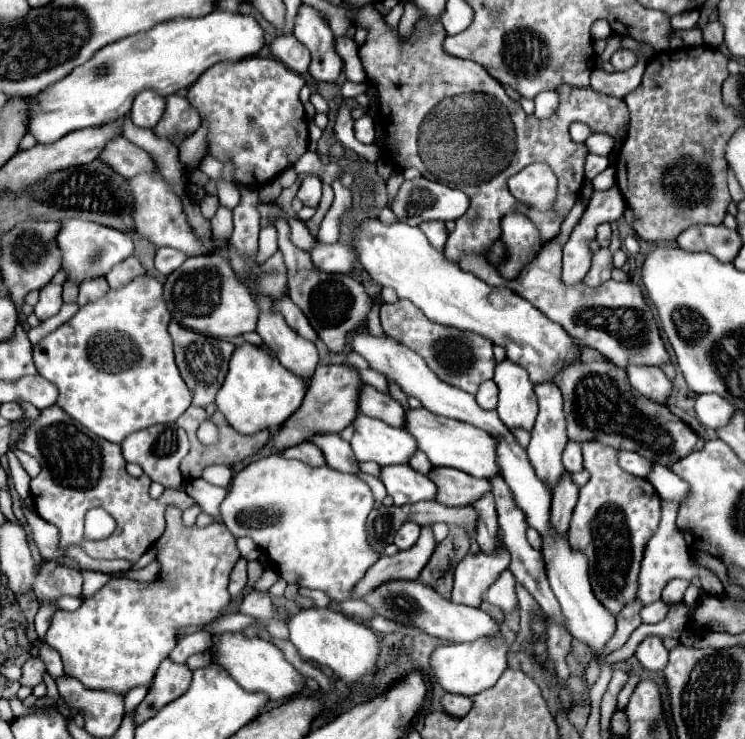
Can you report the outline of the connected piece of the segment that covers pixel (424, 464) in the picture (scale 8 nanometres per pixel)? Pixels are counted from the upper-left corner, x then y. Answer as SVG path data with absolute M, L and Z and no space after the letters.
M418 451L418 453L410 459L410 467L412 467L412 469L416 469L416 471L420 471L422 475L428 475L428 473L430 473L430 469L432 469L430 461L424 457L424 453L422 453L422 451Z

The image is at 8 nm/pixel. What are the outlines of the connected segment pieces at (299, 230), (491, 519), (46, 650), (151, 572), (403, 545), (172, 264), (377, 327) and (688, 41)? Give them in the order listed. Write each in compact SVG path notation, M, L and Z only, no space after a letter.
M290 219L288 221L290 223L290 227L292 227L292 243L296 245L296 247L300 247L300 249L304 249L304 251L310 251L310 249L314 249L316 247L316 239L308 233L308 229L306 229L306 225L300 221L300 219Z
M490 495L480 497L478 501L474 501L470 507L474 507L478 511L478 519L476 519L476 541L482 547L482 551L490 553L498 547L498 521L496 521L496 509L494 509L494 499Z
M42 643L42 645L40 645L40 657L44 659L50 677L54 677L54 679L66 677L64 667L62 667L62 661L60 661L60 657L58 657L58 651L54 651L54 649L50 649L46 643Z
M157 561L151 562L149 565L142 569L130 569L126 572L112 573L116 577L125 577L140 582L150 582L156 578L159 573L159 564Z
M406 523L398 529L398 533L394 537L394 543L400 551L404 551L404 549L410 549L416 543L418 535L420 535L420 527L414 525L414 523Z
M160 247L156 251L156 269L162 273L162 275L170 275L174 269L178 269L178 265L182 265L182 261L186 261L186 255L184 253L178 253L170 247Z
M374 303L374 305L372 305L372 311L370 311L370 314L368 316L367 327L368 331L372 335L383 336L385 335L385 333L381 326L379 312L380 312L380 305L378 305L378 303Z
M698 27L688 29L688 31L672 29L672 31L670 31L670 37L680 37L680 39L684 39L684 45L686 45L686 47L698 47L698 45L704 45L702 31L700 31Z

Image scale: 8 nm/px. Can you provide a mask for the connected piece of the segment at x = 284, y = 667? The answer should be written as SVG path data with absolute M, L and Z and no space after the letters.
M224 633L212 641L214 661L224 667L238 685L250 693L264 693L270 703L294 697L306 687L306 677L302 677L286 659L284 653L270 641L260 637L246 639L242 633Z

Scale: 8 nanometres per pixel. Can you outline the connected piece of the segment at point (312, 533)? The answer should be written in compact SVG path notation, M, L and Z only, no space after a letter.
M282 455L262 457L246 465L230 485L226 499L220 505L224 525L234 537L250 537L276 565L286 583L298 583L306 589L320 589L334 601L350 597L352 587L364 577L370 565L378 561L378 553L366 541L366 517L374 505L370 487L356 475L346 475L324 467L310 467Z

